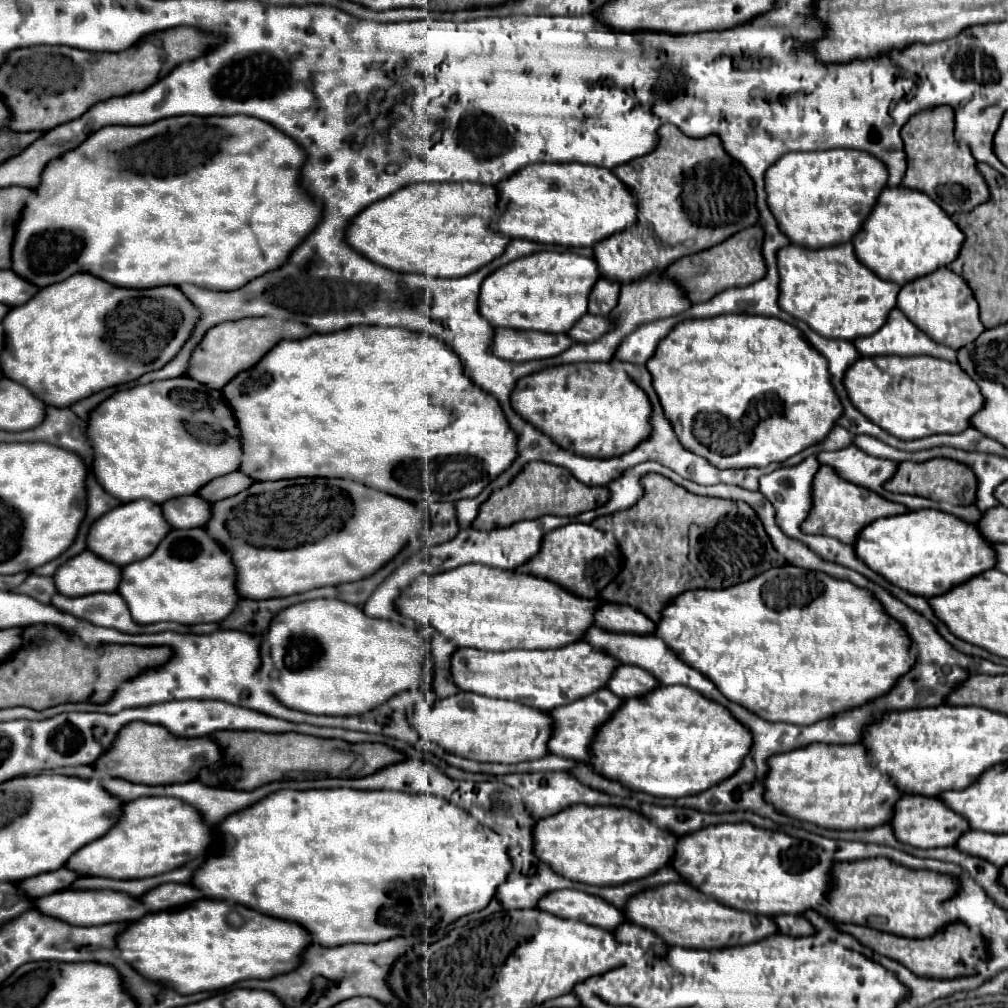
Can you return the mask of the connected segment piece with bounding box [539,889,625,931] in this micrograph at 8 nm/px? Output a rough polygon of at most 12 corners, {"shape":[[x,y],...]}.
{"shape":[[563,889],[539,901],[563,919],[617,929],[625,913],[605,899]]}

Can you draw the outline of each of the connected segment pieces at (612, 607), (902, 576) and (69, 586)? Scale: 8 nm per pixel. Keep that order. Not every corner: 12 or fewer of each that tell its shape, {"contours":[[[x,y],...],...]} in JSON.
{"contours":[[[605,603],[595,625],[617,633],[655,633],[655,623],[629,605]],[[921,509],[861,531],[857,555],[937,597],[995,567],[975,523]],[[89,551],[55,573],[67,597],[115,591],[121,567]]]}

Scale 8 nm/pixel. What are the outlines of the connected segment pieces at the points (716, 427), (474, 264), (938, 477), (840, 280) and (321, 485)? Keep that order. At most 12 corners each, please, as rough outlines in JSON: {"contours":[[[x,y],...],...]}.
{"contours":[[[681,321],[647,369],[681,445],[783,463],[843,413],[797,327]],[[415,183],[347,243],[393,271],[463,277],[511,241],[495,185]],[[953,459],[903,461],[885,489],[973,505],[977,479]],[[853,243],[787,245],[779,305],[829,339],[877,333],[901,285]],[[349,479],[259,481],[205,529],[239,595],[359,581],[421,529]]]}

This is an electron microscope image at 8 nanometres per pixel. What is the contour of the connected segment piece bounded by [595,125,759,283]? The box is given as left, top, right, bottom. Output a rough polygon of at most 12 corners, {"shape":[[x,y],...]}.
{"shape":[[659,129],[613,169],[637,225],[595,245],[633,283],[759,221],[717,135]]}

